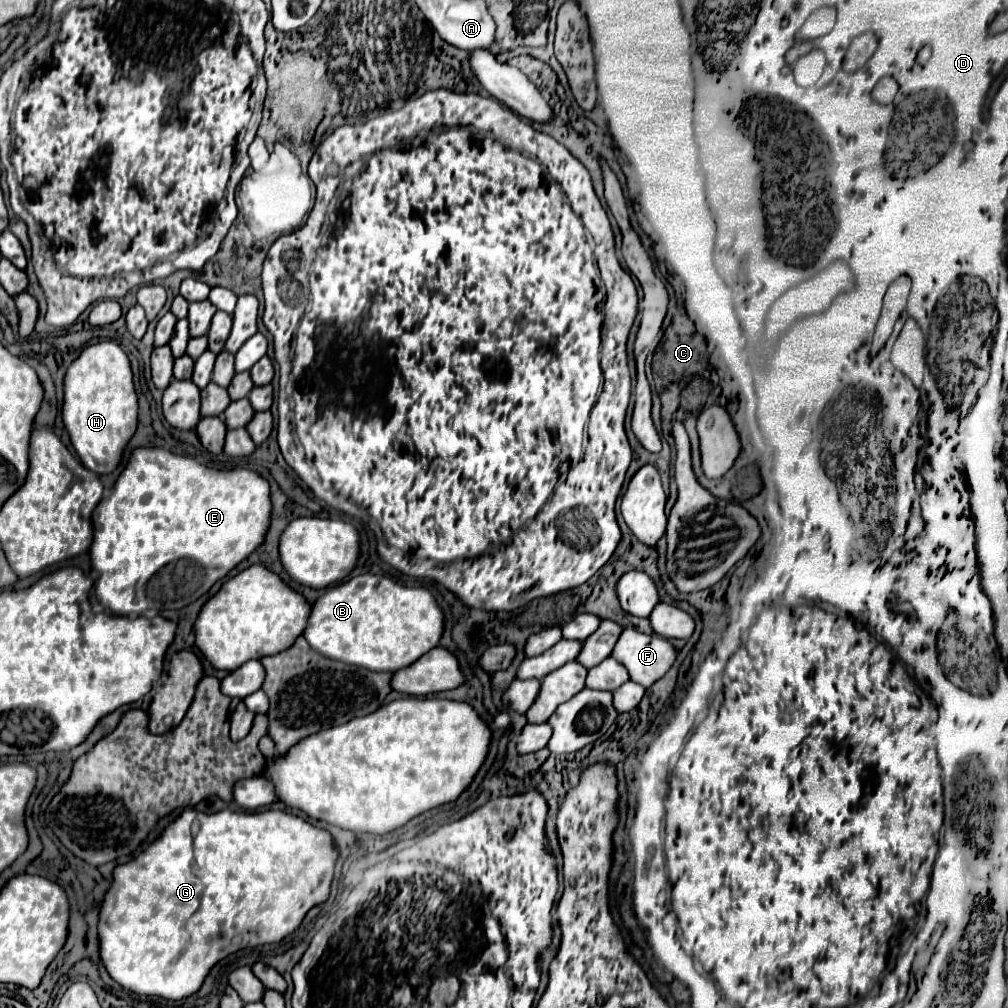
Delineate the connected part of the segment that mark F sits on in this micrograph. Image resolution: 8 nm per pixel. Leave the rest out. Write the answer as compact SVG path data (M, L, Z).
M626 629L612 651L612 657L628 669L632 681L644 687L662 679L676 661L676 655L678 649L668 639L636 629Z

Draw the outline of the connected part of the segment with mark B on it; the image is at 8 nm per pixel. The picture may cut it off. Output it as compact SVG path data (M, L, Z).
M358 575L342 585L330 587L314 605L308 625L304 629L304 637L308 643L330 659L338 659L350 665L360 665L372 671L398 671L404 669L420 655L428 653L430 649L438 647L440 637L444 631L444 613L436 603L436 597L424 587L404 587L388 577L382 575Z

